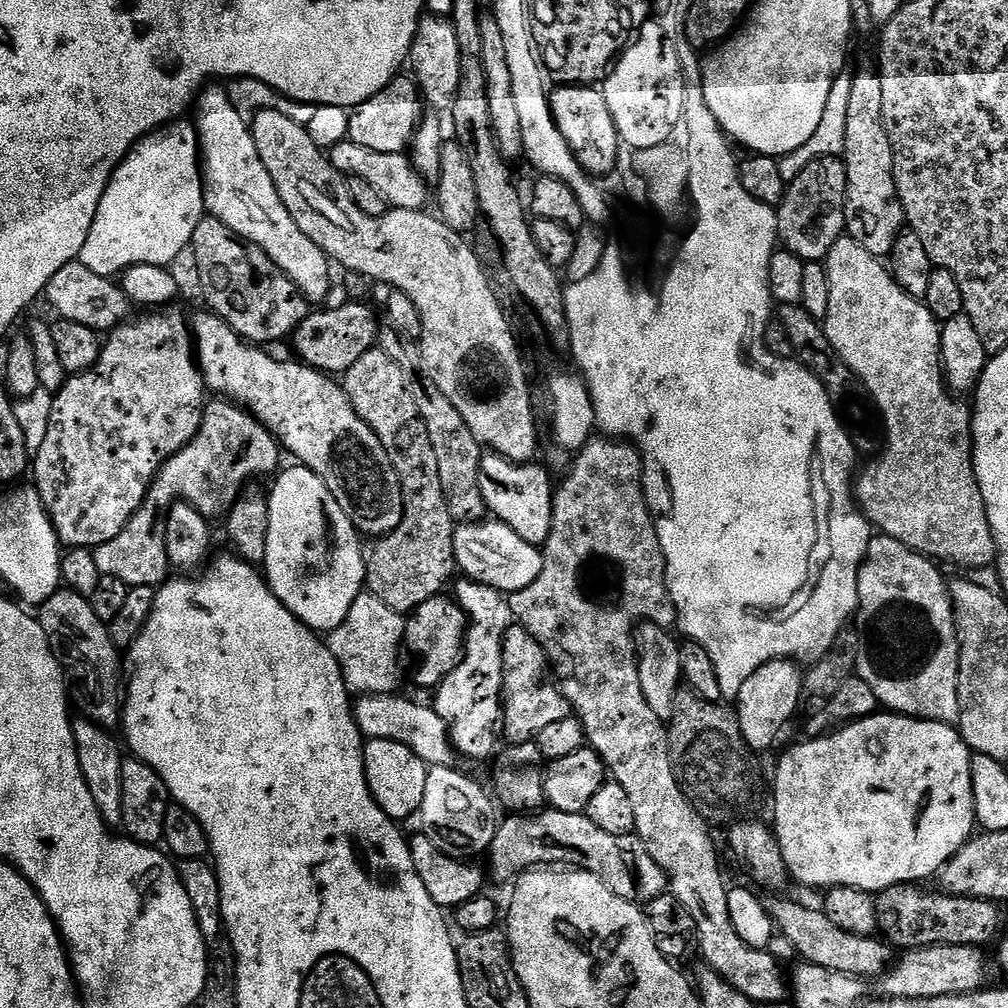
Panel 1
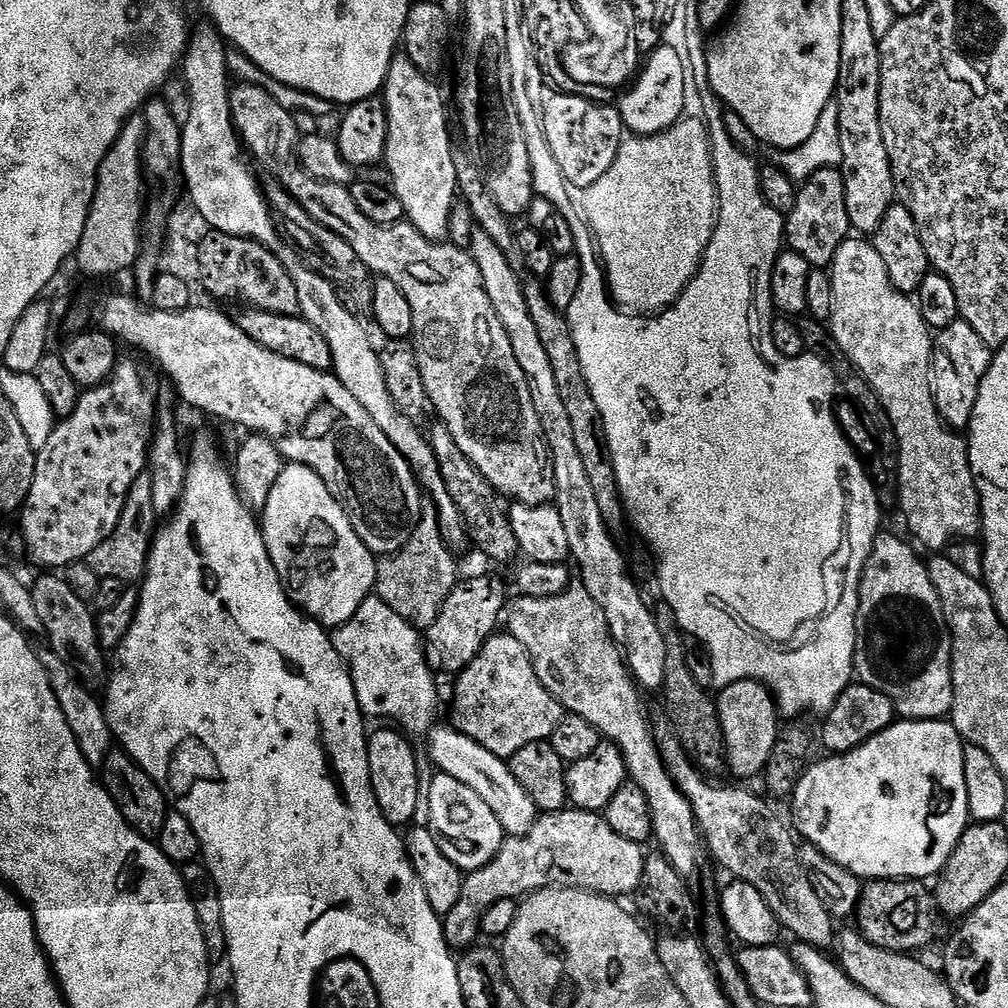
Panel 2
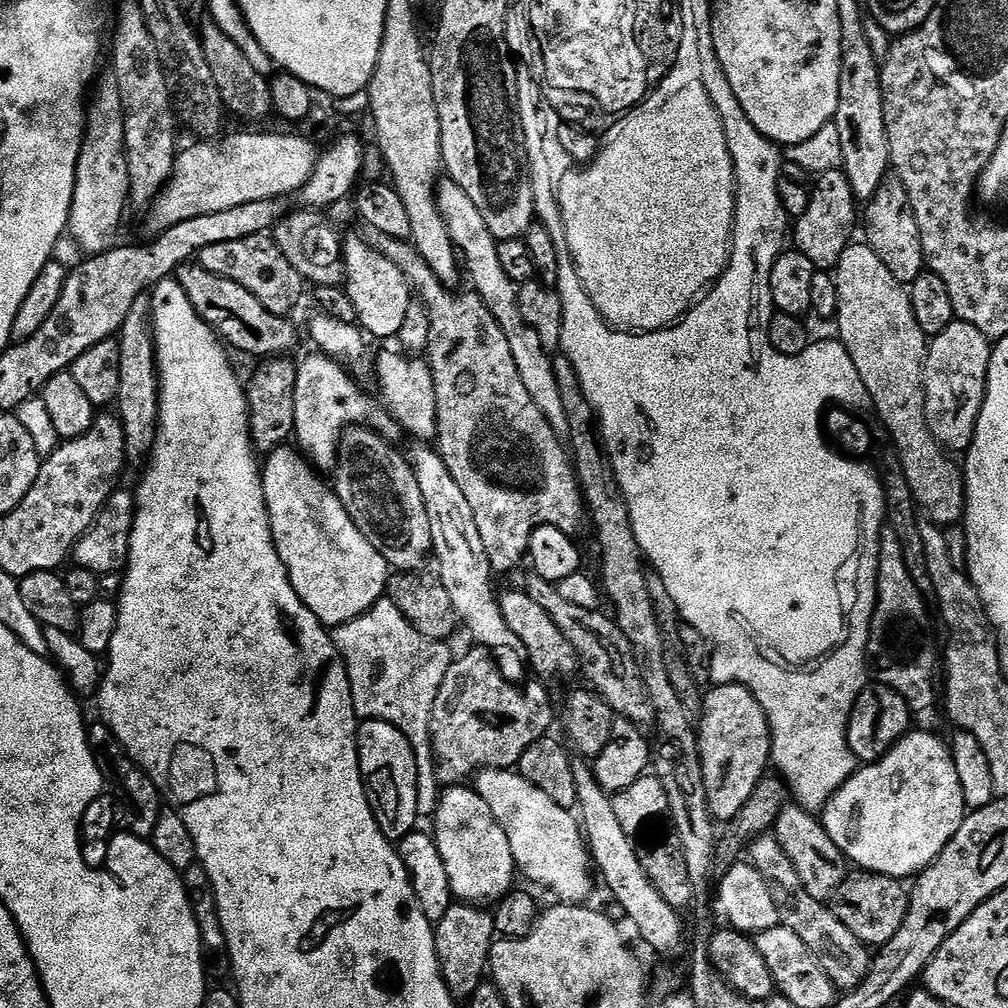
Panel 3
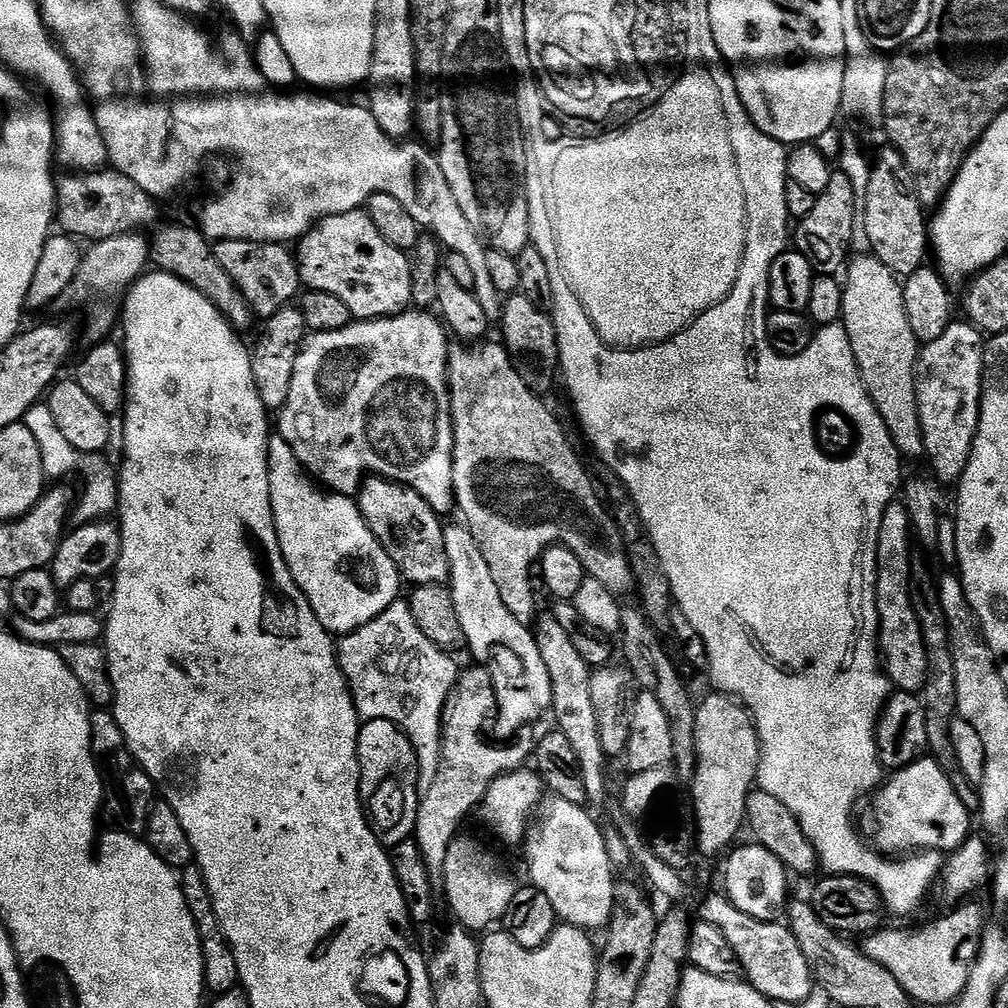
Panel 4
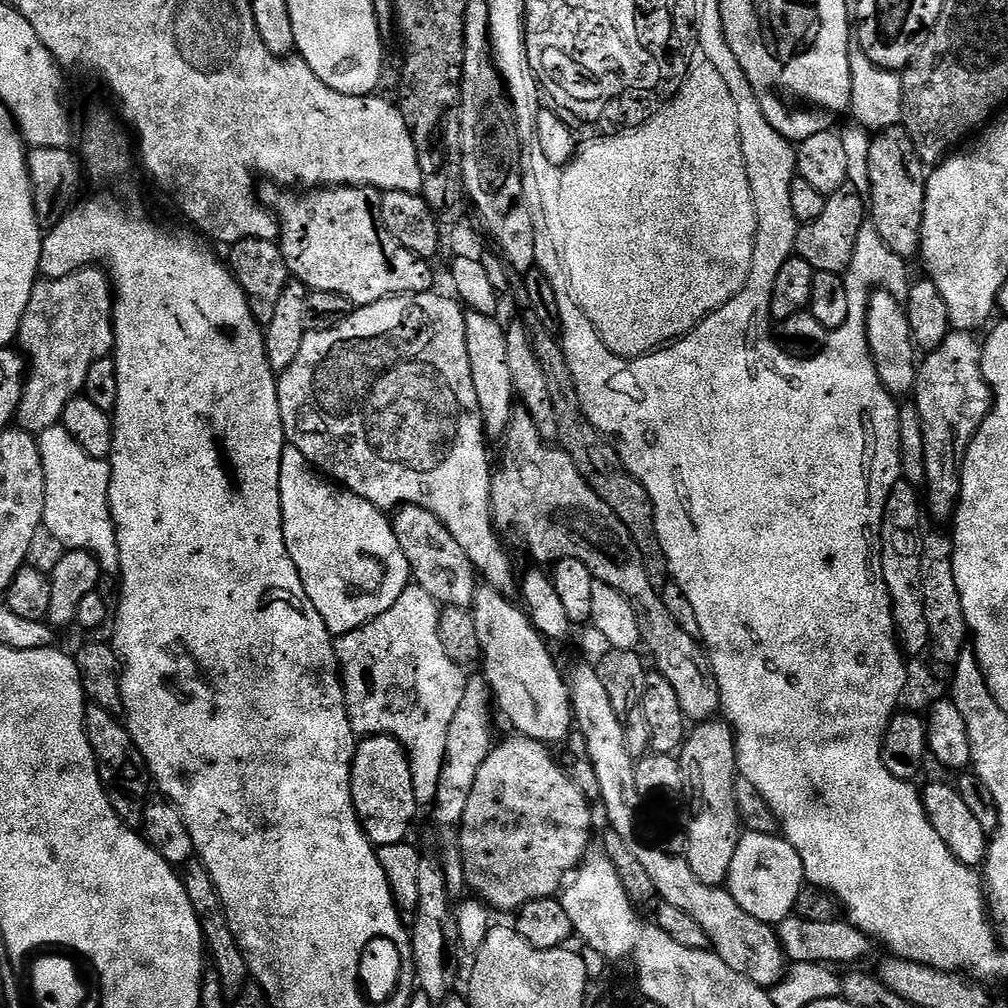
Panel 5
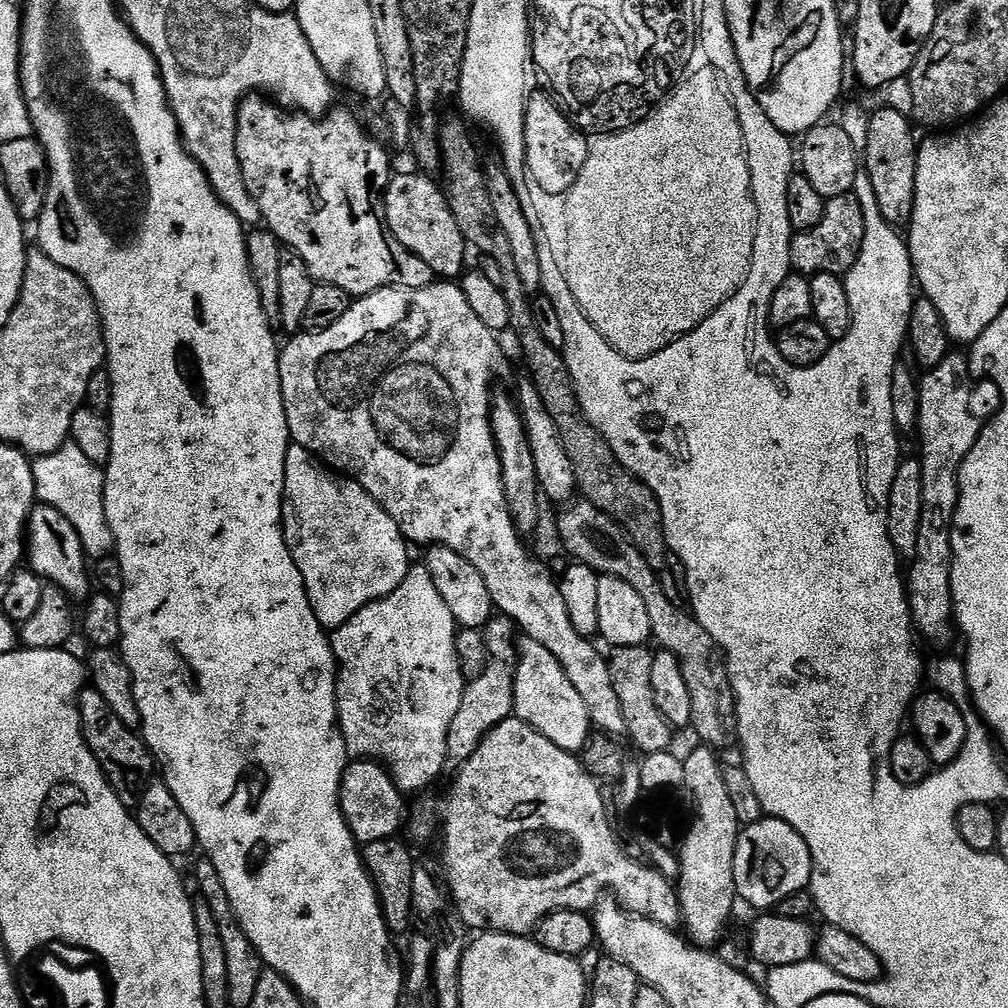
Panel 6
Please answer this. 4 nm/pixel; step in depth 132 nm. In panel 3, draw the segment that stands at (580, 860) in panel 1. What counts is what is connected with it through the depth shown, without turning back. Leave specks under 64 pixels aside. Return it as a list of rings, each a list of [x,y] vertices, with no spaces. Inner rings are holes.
[[[454,902],[450,910],[446,910],[442,922],[434,926],[434,931],[436,957],[448,992],[457,1001],[467,1001],[474,994],[474,990],[478,990],[478,986],[485,983],[486,973],[490,968],[492,946],[497,935],[493,913],[474,904]]]

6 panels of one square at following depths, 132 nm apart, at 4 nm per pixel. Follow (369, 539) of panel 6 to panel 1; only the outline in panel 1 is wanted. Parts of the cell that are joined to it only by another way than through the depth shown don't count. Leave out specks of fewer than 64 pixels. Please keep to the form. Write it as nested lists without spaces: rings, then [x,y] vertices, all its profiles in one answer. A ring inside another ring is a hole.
[[[285,467],[275,477],[276,485],[268,492],[270,534],[266,534],[266,558],[262,572],[272,593],[283,602],[286,610],[290,610],[290,614],[297,616],[313,632],[327,634],[342,626],[346,614],[350,614],[350,606],[354,606],[360,593],[365,591],[362,536],[350,522],[346,510],[338,506],[326,482],[322,482],[322,478],[309,468],[295,467]]]

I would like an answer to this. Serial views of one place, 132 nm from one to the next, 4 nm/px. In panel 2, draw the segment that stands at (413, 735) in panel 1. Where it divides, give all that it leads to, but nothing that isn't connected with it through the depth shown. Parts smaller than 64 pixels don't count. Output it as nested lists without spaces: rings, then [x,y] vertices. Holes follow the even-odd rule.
[[[451,726],[433,727],[426,737],[426,743],[433,762],[438,766],[436,768],[474,790],[490,806],[508,836],[527,836],[530,826],[538,818],[538,809],[530,794],[518,786],[514,774],[508,769],[508,761],[490,754],[486,746],[478,746],[478,742],[466,738],[466,734],[457,732]]]

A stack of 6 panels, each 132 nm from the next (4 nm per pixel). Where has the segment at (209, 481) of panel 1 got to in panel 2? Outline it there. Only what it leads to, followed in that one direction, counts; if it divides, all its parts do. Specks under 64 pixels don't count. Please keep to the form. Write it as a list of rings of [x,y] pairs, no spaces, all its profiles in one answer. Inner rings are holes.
[[[145,474],[137,478],[134,486],[130,486],[130,494],[118,518],[118,526],[114,526],[110,538],[103,540],[88,555],[86,563],[100,578],[118,578],[126,586],[135,585],[144,579],[144,572],[148,568],[148,551],[152,549],[152,538],[157,531],[158,517],[154,510],[152,477]]]

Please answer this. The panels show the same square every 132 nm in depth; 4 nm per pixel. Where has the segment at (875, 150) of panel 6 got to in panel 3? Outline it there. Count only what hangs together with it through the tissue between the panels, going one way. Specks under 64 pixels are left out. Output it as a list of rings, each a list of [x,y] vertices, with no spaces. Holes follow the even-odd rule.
[[[894,174],[885,176],[882,186],[878,186],[878,194],[867,201],[862,212],[862,232],[866,237],[869,248],[873,248],[886,262],[890,274],[898,278],[898,282],[911,286],[926,270],[924,255],[922,254],[922,234],[918,234],[918,218],[914,218],[914,210],[910,206],[910,198],[906,194],[906,186]]]

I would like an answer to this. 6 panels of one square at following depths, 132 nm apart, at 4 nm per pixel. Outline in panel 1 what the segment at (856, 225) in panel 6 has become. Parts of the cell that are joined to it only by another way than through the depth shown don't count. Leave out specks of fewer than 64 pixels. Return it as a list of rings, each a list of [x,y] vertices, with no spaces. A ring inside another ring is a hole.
[[[840,156],[822,157],[810,162],[793,181],[776,209],[778,240],[787,251],[805,262],[820,262],[845,235],[846,166]]]

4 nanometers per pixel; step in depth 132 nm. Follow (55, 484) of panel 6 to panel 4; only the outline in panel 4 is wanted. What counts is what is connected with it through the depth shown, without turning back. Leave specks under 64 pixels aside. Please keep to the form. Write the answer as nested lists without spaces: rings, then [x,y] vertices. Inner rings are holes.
[[[41,402],[27,412],[22,421],[34,434],[34,442],[38,442],[38,450],[42,450],[42,466],[44,475],[49,481],[60,482],[63,476],[72,476],[75,472],[84,475],[84,493],[74,500],[74,520],[77,525],[89,524],[95,520],[107,520],[120,507],[120,486],[118,472],[103,459],[103,455],[88,455],[79,452],[70,445],[62,431],[59,430],[47,403]]]

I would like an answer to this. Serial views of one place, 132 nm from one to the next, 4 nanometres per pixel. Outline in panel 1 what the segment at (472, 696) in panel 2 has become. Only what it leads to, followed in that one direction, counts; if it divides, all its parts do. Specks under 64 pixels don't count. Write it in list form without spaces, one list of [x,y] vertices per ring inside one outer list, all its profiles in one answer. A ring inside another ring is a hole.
[[[513,623],[504,635],[504,718],[502,736],[508,744],[530,744],[542,729],[553,722],[562,722],[570,715],[568,699],[560,692],[550,675],[542,646],[522,625]]]

